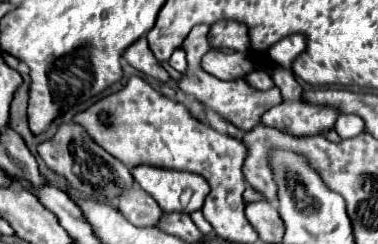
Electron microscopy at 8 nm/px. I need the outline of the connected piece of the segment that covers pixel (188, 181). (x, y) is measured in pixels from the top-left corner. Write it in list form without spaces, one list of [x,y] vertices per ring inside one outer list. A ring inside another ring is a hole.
[[[141,165],[133,169],[133,177],[141,189],[145,189],[165,213],[193,213],[201,209],[209,185],[201,175],[187,173],[187,171],[167,171],[149,165]],[[185,189],[191,189],[191,201],[183,207],[181,195]]]

